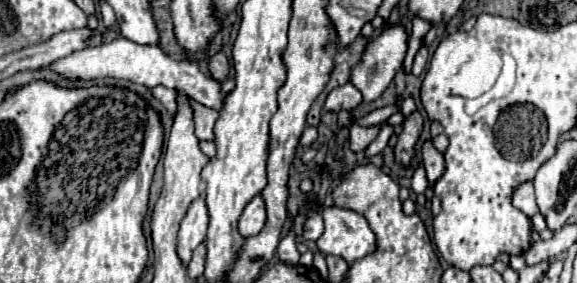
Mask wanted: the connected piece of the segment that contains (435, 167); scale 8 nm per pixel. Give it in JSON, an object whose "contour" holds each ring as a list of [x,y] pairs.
{"contour":[[[426,140],[422,144],[422,160],[424,160],[424,166],[426,166],[426,174],[428,174],[428,190],[425,191],[427,200],[432,198],[432,184],[442,176],[444,172],[444,156],[432,146],[432,140]]]}

